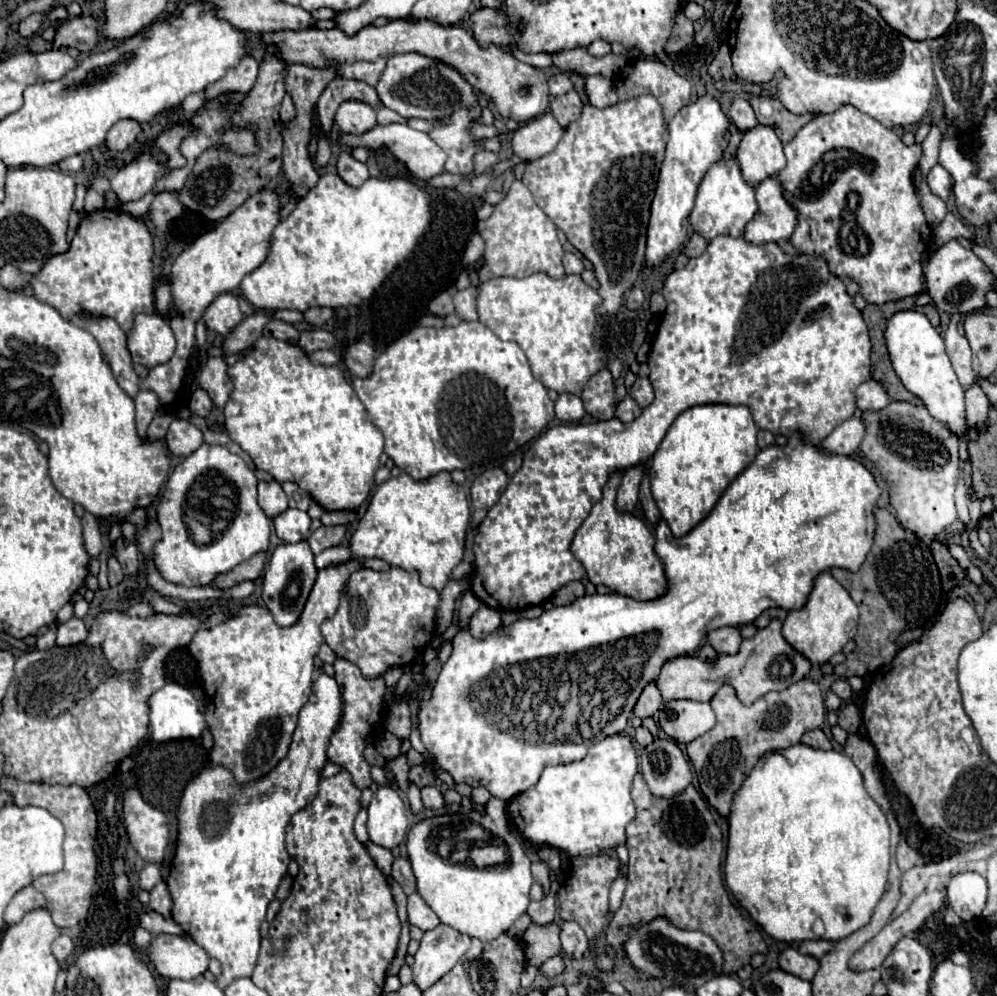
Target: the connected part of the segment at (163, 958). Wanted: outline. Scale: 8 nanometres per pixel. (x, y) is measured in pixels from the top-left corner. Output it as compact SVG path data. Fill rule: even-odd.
M156 935L148 955L156 971L168 979L194 979L210 967L210 955L186 937Z

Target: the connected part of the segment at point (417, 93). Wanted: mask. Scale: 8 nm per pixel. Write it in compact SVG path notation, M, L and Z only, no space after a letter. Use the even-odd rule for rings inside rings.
M396 53L388 59L386 69L376 85L376 93L384 107L396 111L402 117L420 117L420 119L438 119L448 113L476 103L472 85L460 77L460 73L442 61L418 55L418 53Z

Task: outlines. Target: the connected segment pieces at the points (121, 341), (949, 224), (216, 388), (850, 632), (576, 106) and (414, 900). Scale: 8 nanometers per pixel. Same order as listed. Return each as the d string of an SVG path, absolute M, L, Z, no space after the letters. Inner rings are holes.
M82 315L82 325L94 335L98 341L102 353L108 359L108 365L114 371L114 377L118 385L134 397L138 393L138 381L140 377L132 369L132 357L126 347L126 333L120 329L120 325L114 319L108 317L90 317Z
M948 213L946 219L934 229L934 243L936 243L936 247L940 247L940 245L948 243L950 239L958 239L958 237L968 240L974 239L974 229L970 225L966 225L954 213Z
M210 357L200 373L200 387L210 395L214 407L224 409L232 393L232 381L226 373L226 361L222 357Z
M822 573L816 579L816 585L804 609L788 613L782 635L800 655L804 655L812 663L812 667L820 667L828 663L832 655L842 651L850 639L854 639L856 623L858 623L856 603L850 599L846 589L830 573Z
M574 89L562 97L554 97L550 103L550 111L562 127L576 121L580 117L580 109L582 109L582 101Z
M412 893L408 897L408 921L410 925L420 927L422 931L434 929L440 923L438 915L426 905L426 901L418 893Z

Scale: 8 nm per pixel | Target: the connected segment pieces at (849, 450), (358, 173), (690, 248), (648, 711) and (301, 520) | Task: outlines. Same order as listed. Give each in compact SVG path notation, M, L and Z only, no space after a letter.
M850 417L844 423L840 423L824 441L822 447L830 453L844 453L854 455L866 435L866 425L858 417Z
M340 153L338 157L338 175L350 185L350 187L360 187L370 175L364 163L352 159L348 153Z
M694 233L694 235L690 237L690 241L688 241L688 245L684 247L684 253L686 253L688 257L700 257L700 255L706 251L706 247L708 247L708 241L706 241L702 235Z
M650 681L650 683L644 687L644 691L642 691L642 695L640 695L640 699L638 699L636 707L634 707L634 715L640 717L640 719L644 719L644 717L654 717L654 715L658 713L660 705L662 705L662 695L660 695L656 683Z
M286 509L282 515L274 519L276 535L284 543L306 541L310 535L310 523L312 519L308 517L308 513L300 509Z

